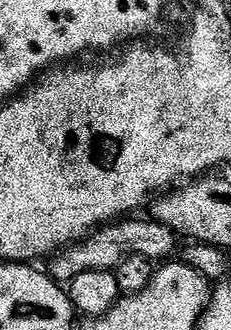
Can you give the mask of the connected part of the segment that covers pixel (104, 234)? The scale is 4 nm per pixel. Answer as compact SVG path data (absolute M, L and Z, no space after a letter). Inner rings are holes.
M125 219L120 223L102 225L85 240L60 250L51 261L53 280L68 283L75 279L75 275L83 275L83 271L113 271L124 257L145 257L154 263L165 263L176 254L173 252L177 249L179 238L173 230L152 219L133 220L137 219Z

